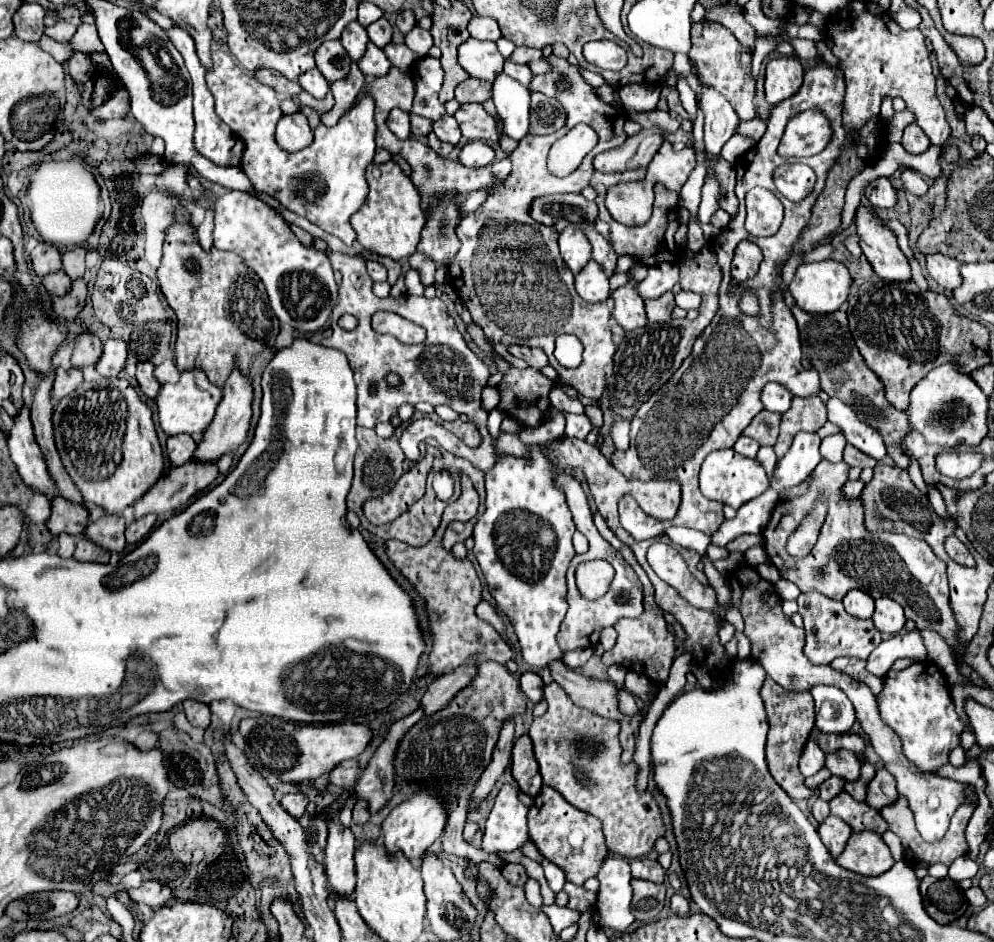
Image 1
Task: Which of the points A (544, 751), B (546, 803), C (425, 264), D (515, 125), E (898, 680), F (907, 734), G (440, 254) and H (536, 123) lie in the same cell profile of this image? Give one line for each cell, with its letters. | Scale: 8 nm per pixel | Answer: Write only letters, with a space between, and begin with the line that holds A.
A
B
C
D
E F
G
H

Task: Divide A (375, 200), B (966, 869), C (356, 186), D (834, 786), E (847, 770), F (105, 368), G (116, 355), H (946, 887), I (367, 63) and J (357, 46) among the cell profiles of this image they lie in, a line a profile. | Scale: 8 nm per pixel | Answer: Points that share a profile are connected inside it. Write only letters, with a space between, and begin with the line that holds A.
A
B
C
D
E
F G
H
I
J

